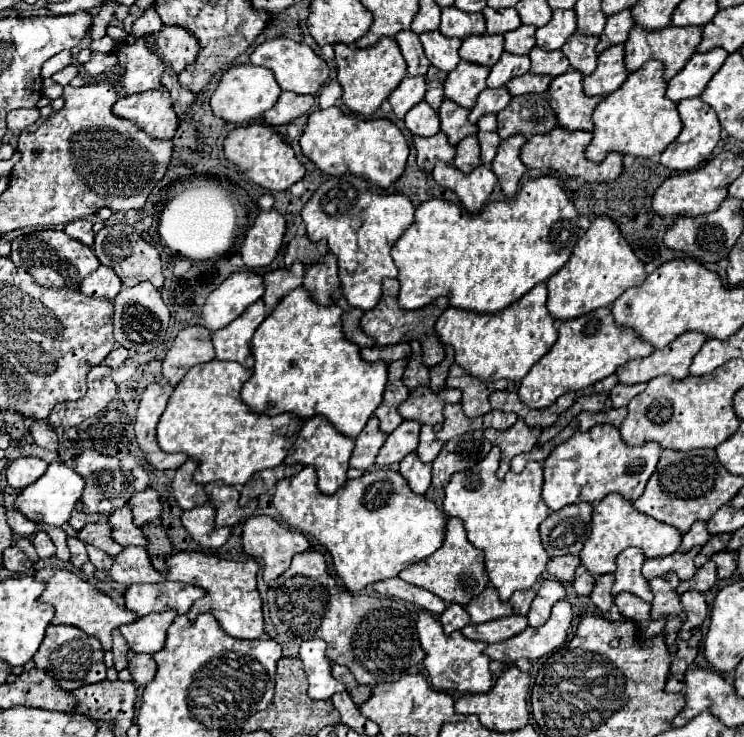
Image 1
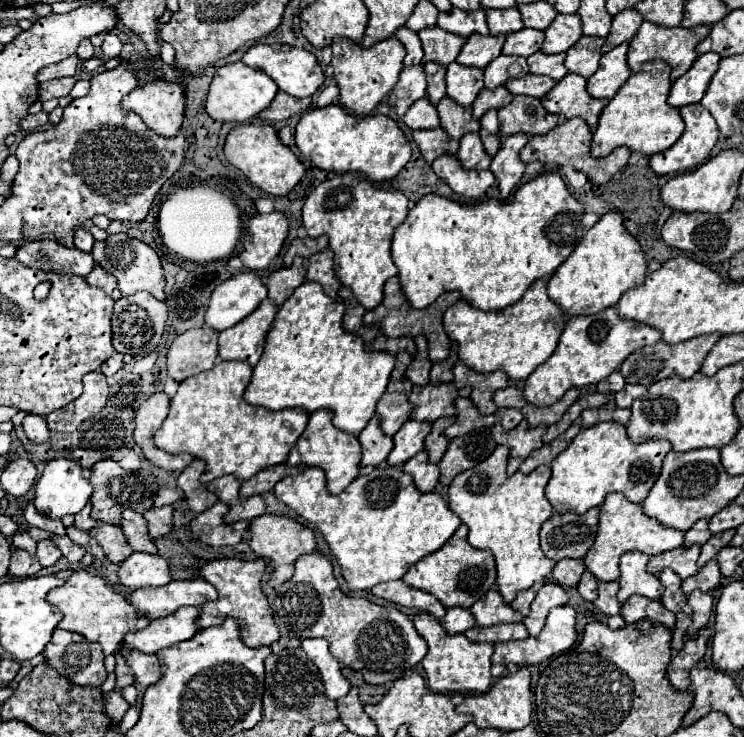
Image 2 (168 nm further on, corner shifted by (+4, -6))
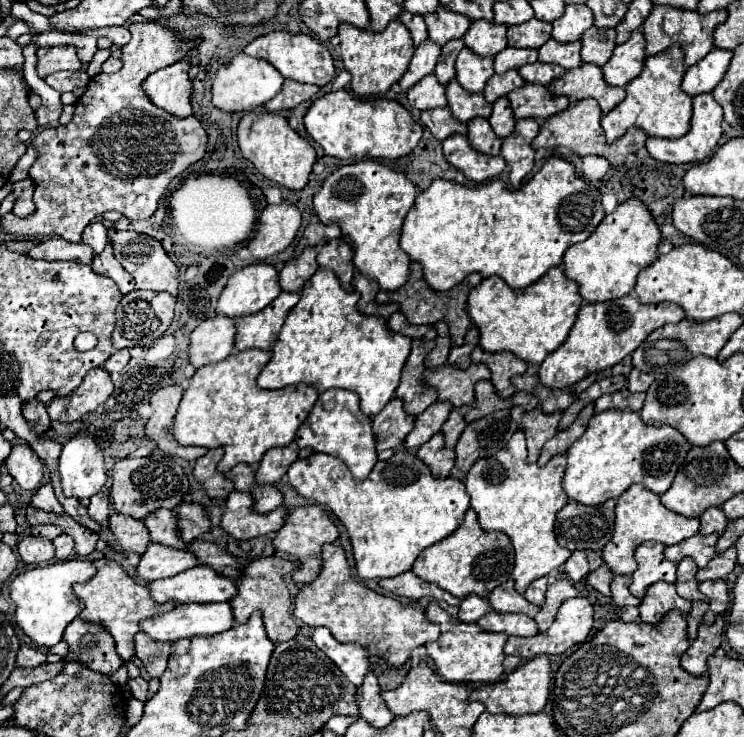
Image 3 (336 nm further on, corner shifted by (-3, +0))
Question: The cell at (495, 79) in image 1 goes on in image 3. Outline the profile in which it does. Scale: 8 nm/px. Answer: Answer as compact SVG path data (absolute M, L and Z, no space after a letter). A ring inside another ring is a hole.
M506 48L494 58L496 74L504 74L510 68L520 68L524 64L532 64L538 60L538 50L530 48Z

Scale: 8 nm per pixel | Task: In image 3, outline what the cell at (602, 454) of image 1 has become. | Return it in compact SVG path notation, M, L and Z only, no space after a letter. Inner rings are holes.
M606 410L596 414L580 440L568 450L564 490L580 504L602 504L618 498L632 484L640 482L656 494L664 494L692 444L672 426L648 426L638 412Z

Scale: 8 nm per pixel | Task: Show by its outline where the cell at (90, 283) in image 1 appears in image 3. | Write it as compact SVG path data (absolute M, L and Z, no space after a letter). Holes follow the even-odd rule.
M108 244L100 254L94 256L94 260L92 260L92 270L94 270L96 274L102 274L102 276L112 278L112 280L118 284L118 288L120 288L122 294L128 294L128 292L134 290L134 278L132 278L132 276L118 264L118 260L114 258L114 254L112 254L112 244Z

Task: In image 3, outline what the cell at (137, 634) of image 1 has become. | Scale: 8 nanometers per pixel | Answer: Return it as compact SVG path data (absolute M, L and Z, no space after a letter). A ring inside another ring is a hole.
M228 602L212 604L178 604L166 614L146 618L142 630L160 642L176 642L192 636L212 636L234 626Z

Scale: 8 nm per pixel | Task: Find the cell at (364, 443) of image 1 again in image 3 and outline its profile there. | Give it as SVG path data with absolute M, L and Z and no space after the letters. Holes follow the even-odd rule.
M392 398L382 408L382 412L372 418L378 452L386 448L398 448L400 444L404 444L404 438L414 428L414 416L406 414L402 404L404 402L400 398Z

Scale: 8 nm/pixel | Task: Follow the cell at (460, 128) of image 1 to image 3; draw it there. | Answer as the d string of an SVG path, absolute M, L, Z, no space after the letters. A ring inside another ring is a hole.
M452 80L446 86L446 98L448 98L448 106L452 108L452 114L460 120L460 122L470 122L472 118L488 118L492 104L488 104L484 100L484 94L472 94L468 90L464 90L456 80Z

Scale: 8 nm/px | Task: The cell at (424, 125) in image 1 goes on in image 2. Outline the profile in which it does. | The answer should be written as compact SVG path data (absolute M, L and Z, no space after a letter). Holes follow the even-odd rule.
M423 96L421 100L417 100L417 104L413 104L407 110L407 114L403 116L403 122L411 130L435 130L435 128L439 128L437 110L429 104L427 96Z

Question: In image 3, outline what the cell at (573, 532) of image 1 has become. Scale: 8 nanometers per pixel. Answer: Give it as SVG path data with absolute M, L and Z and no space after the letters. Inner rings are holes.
M570 500L556 518L558 544L568 550L588 548L600 552L610 542L614 530L616 500L598 506L586 506Z

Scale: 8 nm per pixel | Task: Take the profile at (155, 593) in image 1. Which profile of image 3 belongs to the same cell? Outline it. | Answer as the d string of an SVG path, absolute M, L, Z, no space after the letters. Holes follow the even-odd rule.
M198 564L186 572L176 576L154 580L150 586L150 594L156 602L176 600L184 602L228 602L238 594L236 582L218 574L210 566Z

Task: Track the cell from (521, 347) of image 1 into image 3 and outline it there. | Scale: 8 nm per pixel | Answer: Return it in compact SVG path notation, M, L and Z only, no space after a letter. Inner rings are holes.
M562 266L548 270L540 282L524 290L512 290L500 276L490 276L468 296L468 314L480 330L480 346L486 352L508 350L530 364L544 362L544 358L566 340L580 306L578 286L566 278Z

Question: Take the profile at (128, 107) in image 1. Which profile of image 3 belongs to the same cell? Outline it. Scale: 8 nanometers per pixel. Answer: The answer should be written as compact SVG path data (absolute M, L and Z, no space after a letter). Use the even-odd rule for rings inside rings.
M180 60L168 68L156 70L144 82L144 92L150 96L150 100L178 118L186 118L192 114L192 80L188 76L188 68L190 62Z

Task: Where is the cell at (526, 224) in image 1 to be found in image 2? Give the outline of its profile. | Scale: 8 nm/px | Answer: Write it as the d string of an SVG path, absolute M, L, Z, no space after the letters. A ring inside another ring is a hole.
M539 174L523 184L511 200L485 200L479 204L459 204L437 194L423 196L405 222L393 234L391 256L399 270L401 290L413 308L433 304L443 292L457 290L461 298L485 312L497 312L515 304L531 282L551 278L583 238L583 208L571 196L559 174Z

